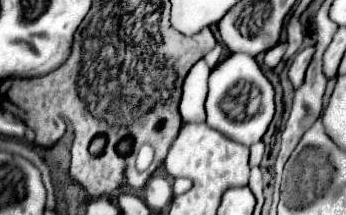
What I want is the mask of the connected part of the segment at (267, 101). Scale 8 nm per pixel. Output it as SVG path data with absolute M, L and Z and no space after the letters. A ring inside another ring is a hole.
M230 53L210 71L208 95L204 107L206 107L206 125L218 129L222 135L230 137L232 141L238 141L242 145L252 145L262 139L274 117L274 89L270 81L264 77L264 73L260 71L260 65L254 61L254 57L246 53ZM252 91L258 91L256 99L250 97Z

